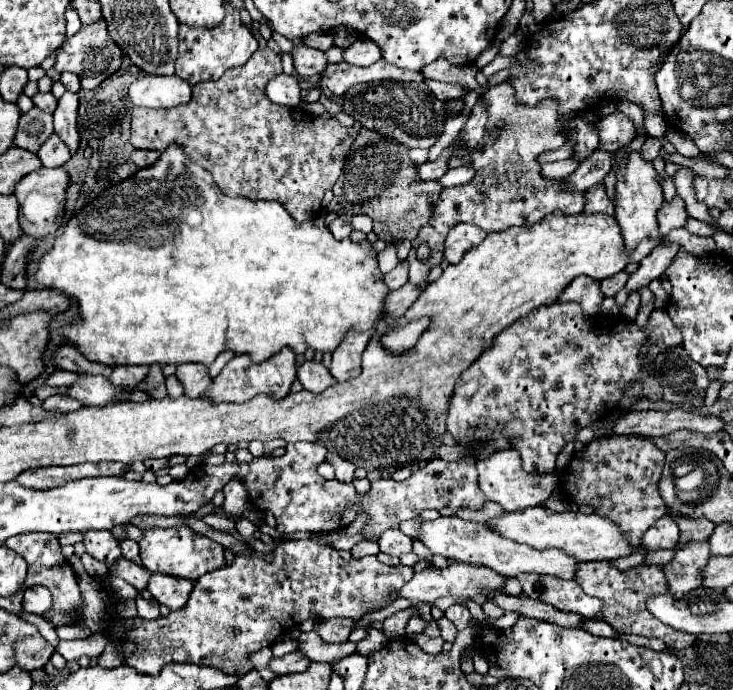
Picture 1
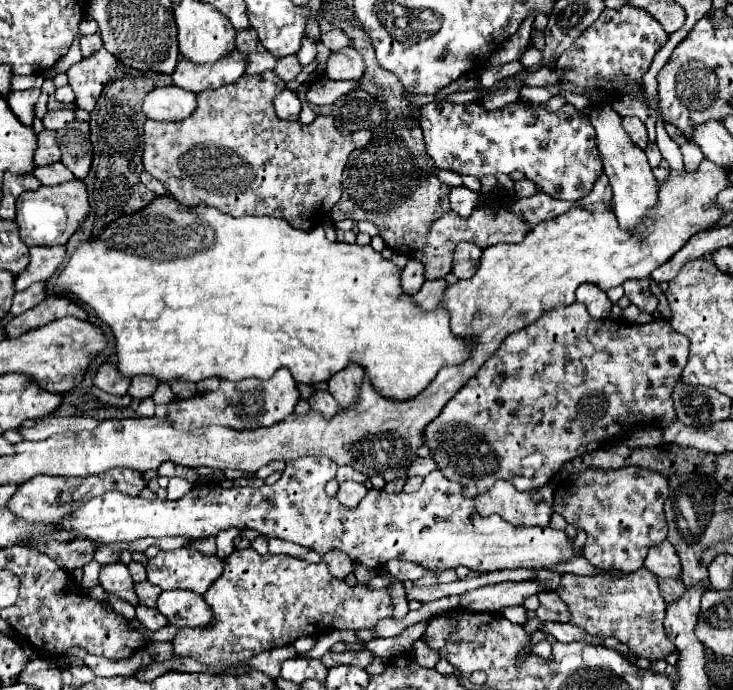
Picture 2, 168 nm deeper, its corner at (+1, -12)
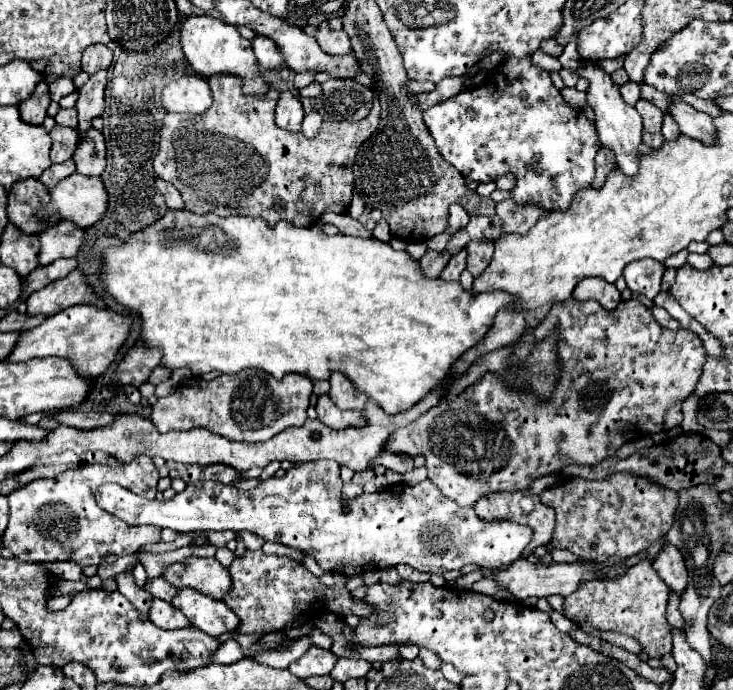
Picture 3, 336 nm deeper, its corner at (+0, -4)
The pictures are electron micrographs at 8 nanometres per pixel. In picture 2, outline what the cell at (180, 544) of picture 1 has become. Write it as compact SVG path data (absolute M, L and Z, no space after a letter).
M178 548L154 556L146 570L148 580L162 590L184 588L204 594L222 574L224 562L218 556L204 556L196 550Z

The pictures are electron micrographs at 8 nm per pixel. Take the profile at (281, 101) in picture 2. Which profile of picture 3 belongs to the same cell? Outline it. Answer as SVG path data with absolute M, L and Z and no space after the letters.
M289 90L281 92L279 102L277 102L277 126L291 130L291 132L299 132L301 122L303 122L301 100Z

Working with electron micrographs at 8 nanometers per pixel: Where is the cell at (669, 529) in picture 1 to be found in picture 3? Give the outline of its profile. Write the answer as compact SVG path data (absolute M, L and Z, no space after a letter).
M665 544L661 548L661 552L657 554L657 558L653 560L653 568L657 570L657 574L661 576L661 580L677 594L681 594L687 586L687 568L685 568L685 562L683 562L683 556L681 552L671 546L671 544Z

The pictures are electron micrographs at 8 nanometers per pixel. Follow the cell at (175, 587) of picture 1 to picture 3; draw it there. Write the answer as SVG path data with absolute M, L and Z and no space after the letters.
M181 588L171 600L171 606L181 610L195 628L209 636L221 636L237 628L237 616L233 616L229 606L201 592L193 592L193 588Z

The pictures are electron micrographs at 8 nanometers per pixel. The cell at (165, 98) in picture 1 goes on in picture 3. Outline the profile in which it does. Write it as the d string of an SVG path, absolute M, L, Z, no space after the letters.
M183 76L161 90L161 106L165 112L203 114L211 106L211 90L201 76Z

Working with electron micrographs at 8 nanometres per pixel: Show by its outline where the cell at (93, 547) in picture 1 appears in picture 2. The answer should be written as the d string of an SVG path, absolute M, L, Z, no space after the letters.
M124 564L102 566L102 570L100 570L100 586L110 594L120 596L128 604L138 606L138 596L134 592L134 580L132 580L132 576L130 576L130 572L128 572L128 568Z

